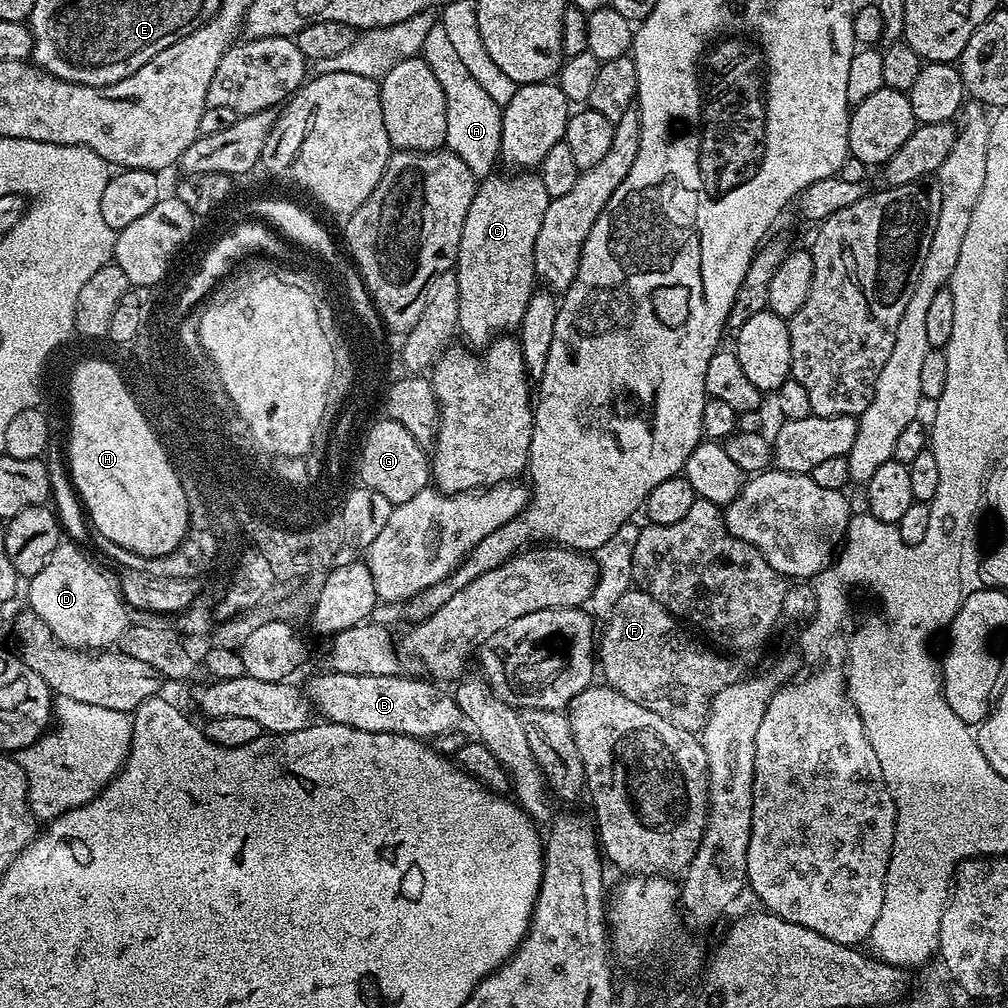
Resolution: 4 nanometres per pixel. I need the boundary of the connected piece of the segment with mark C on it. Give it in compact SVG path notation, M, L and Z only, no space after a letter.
M491 174L483 177L474 194L474 202L470 202L470 210L466 210L466 222L462 222L462 238L458 242L454 265L458 282L458 332L461 337L464 335L463 343L472 350L483 350L493 340L519 329L522 314L526 312L526 302L538 284L534 242L538 238L538 229L542 227L542 217L546 214L550 197L539 175L512 175L516 176Z

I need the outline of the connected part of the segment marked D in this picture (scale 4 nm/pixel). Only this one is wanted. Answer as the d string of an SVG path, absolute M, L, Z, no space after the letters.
M79 543L59 544L46 566L27 581L27 607L50 626L60 644L81 650L108 650L122 640L130 627L130 608L113 577L111 580L83 550Z

